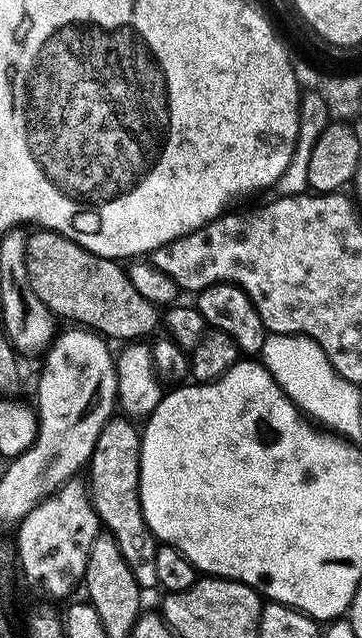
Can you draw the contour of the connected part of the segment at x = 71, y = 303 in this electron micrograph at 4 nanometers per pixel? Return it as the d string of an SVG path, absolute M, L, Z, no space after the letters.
M38 228L33 233L26 240L28 284L51 314L95 331L106 340L142 340L145 334L153 335L157 326L159 329L159 307L132 288L132 280L115 259L96 256L54 230Z

